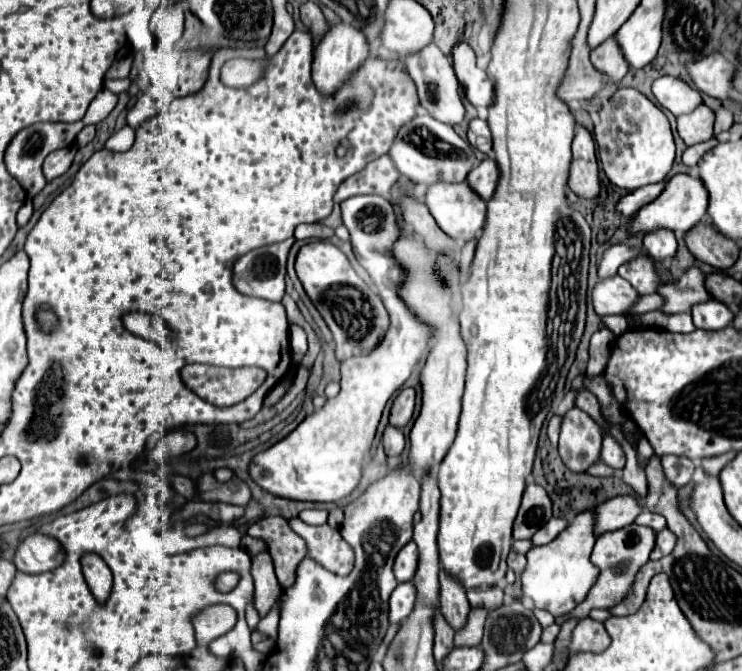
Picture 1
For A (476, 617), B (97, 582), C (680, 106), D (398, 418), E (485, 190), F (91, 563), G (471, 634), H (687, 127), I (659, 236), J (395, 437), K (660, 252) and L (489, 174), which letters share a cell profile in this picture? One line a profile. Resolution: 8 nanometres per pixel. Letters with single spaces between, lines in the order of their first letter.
A G
B F
C
D
E L
H
I K
J

